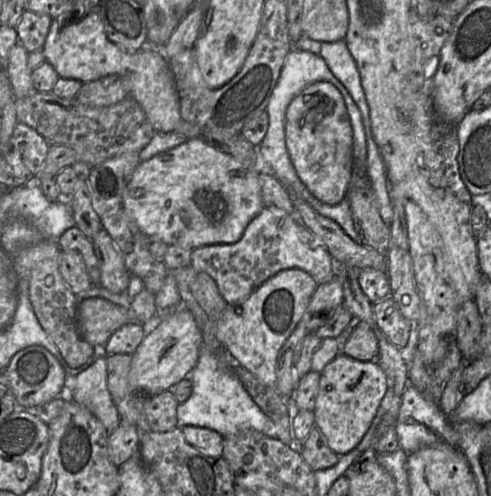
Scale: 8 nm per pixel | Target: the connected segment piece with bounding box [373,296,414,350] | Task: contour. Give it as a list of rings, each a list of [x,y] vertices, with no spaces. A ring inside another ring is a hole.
[[[391,296],[373,306],[375,324],[398,349],[404,349],[413,334],[414,324],[400,312]]]

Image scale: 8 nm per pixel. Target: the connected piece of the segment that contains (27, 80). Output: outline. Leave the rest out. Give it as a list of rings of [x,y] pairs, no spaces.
[[[19,41],[11,48],[8,60],[4,63],[16,99],[36,92],[31,78],[32,70],[28,66],[28,53]]]

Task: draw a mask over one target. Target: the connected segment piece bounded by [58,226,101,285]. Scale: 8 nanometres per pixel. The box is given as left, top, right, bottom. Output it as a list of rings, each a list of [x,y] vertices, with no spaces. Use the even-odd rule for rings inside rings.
[[[77,227],[67,229],[58,239],[61,250],[72,250],[78,252],[86,265],[90,281],[93,285],[100,283],[100,269],[94,252],[92,241],[87,238]]]

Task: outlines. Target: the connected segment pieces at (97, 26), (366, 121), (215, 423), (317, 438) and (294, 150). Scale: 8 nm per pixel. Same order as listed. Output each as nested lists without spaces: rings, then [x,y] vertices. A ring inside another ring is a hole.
[[[96,10],[77,20],[53,19],[42,52],[45,61],[53,66],[61,78],[75,79],[84,84],[112,74],[129,77],[131,80],[129,96],[140,104],[156,133],[172,132],[181,119],[178,92],[163,48],[146,45],[135,53],[125,52],[107,38],[103,22]]]
[[[345,40],[323,42],[319,55],[324,59],[333,75],[345,86],[359,108],[366,136],[373,136],[360,73]]]
[[[202,346],[198,362],[188,376],[192,382],[192,394],[177,406],[178,427],[192,425],[209,428],[223,437],[256,430],[285,445],[294,445],[293,430],[277,426],[255,403],[237,376],[236,365],[240,364],[226,350],[214,353]]]
[[[313,426],[301,447],[298,445],[298,450],[313,471],[332,467],[339,460],[339,455],[330,449],[317,426]]]
[[[313,82],[293,98],[285,114],[285,142],[297,176],[309,192],[327,205],[340,203],[347,195],[353,168],[353,131],[343,96],[333,84]]]

